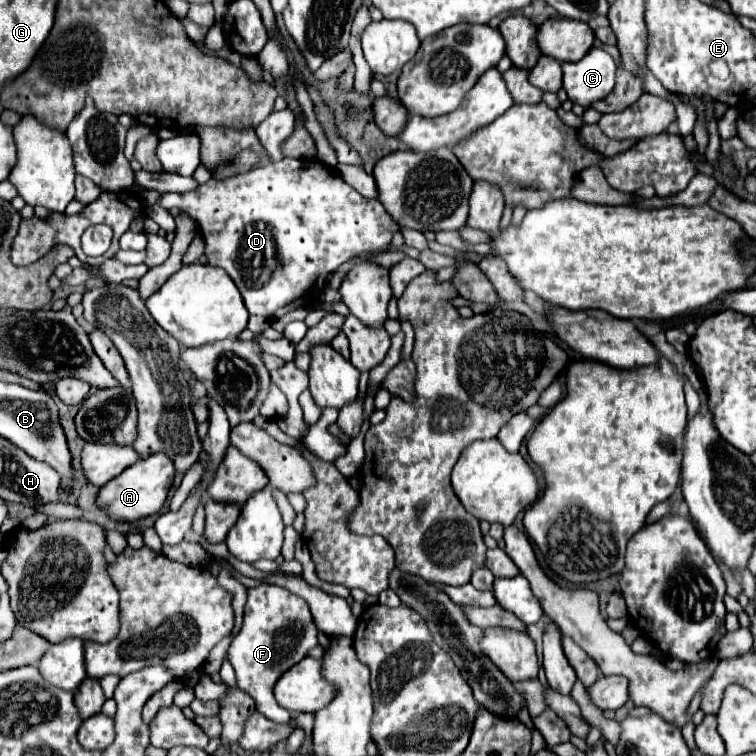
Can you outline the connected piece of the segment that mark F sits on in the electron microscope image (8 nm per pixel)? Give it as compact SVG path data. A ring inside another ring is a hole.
M261 584L247 588L243 628L233 638L227 650L227 658L235 670L237 686L255 700L257 712L273 722L289 722L291 714L277 704L273 686L283 672L303 660L305 654L317 644L317 628L313 624L307 602L285 588Z

